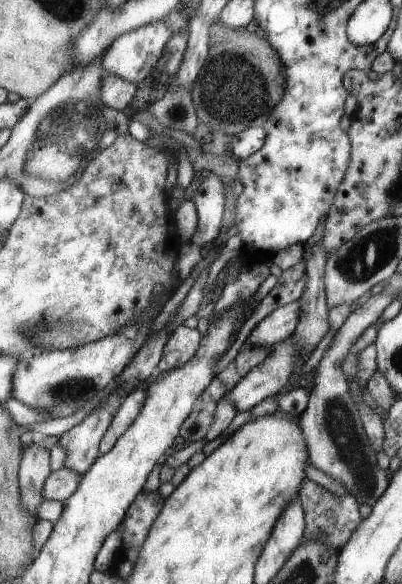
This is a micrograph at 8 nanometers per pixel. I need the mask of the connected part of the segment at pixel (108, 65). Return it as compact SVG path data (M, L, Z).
M159 19L147 25L141 25L129 33L119 35L103 52L101 57L101 69L108 75L117 75L129 83L140 83L153 69L153 65L159 61L163 53L163 47L167 39L171 37L171 31L167 29L166 19Z

